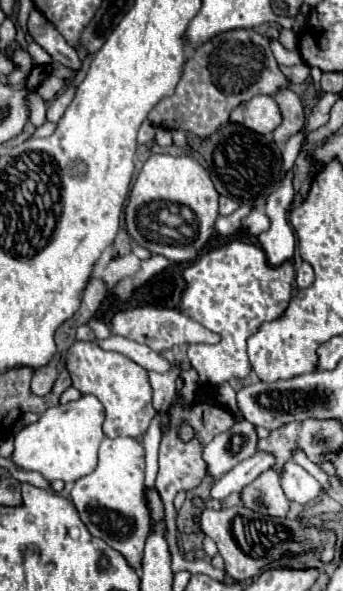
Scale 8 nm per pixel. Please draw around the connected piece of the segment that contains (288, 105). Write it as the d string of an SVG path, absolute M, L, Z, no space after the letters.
M288 88L280 90L274 100L282 112L282 124L274 130L274 140L278 146L284 146L284 142L304 126L304 108L300 104L300 98Z

